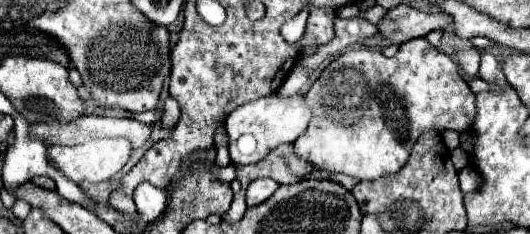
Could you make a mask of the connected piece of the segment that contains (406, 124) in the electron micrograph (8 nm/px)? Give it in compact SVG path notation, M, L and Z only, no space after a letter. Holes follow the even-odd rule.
M427 38L407 40L405 44L399 46L397 54L391 58L385 58L379 50L369 50L369 48L347 50L321 72L321 76L313 82L307 94L311 96L309 104L313 110L313 118L307 126L307 132L303 132L293 142L295 154L301 160L315 166L317 170L347 174L357 180L377 180L381 176L399 172L405 166L411 154L411 148L421 134L429 132L431 128L455 128L457 132L465 132L473 126L473 120L477 114L475 94L471 92L467 82L461 78L457 64L447 54L441 54L435 46L431 46ZM313 94L371 94L369 98L371 110L363 108L361 118L339 120L323 112L321 108L315 108Z

